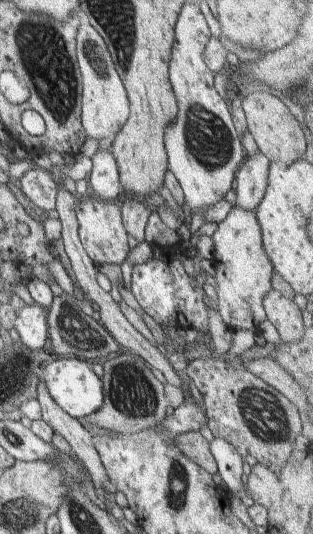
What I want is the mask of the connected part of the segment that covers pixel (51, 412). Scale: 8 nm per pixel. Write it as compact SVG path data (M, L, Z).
M42 380L38 387L38 399L42 409L42 419L48 423L54 432L60 433L70 444L72 451L77 455L86 469L93 485L100 495L115 493L116 486L110 481L105 467L93 444L93 436L80 424L80 422L68 415L48 393L48 389Z

